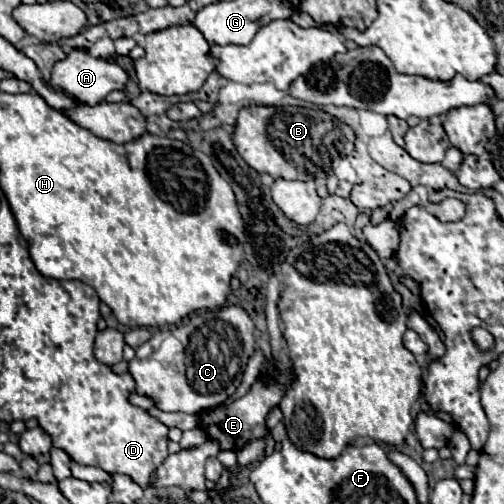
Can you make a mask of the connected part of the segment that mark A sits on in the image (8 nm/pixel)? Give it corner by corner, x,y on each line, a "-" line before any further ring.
76,50
76,52
70,52
64,60
60,60
60,62
54,64
50,86
54,90
66,92
68,96
72,96
74,100
78,100
82,104
94,106
94,104
104,102
104,98
112,90
124,90
126,80
128,80
128,76
126,76
126,72
118,64
106,62
102,58
94,58
86,50

